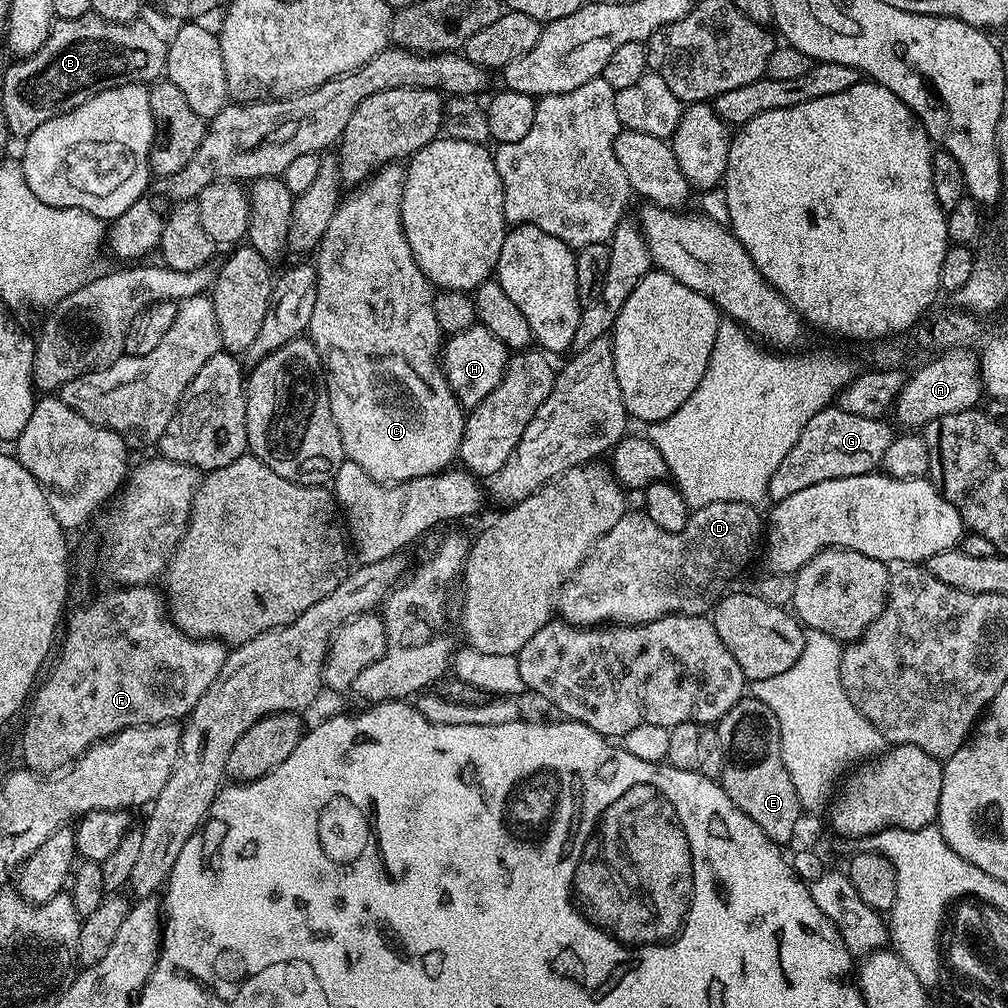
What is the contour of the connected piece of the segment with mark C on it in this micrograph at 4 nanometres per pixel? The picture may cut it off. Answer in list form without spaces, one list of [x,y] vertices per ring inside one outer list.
[[[393,162],[373,172],[363,184],[353,187],[352,192],[343,197],[336,205],[336,212],[326,226],[326,234],[322,234],[320,243],[314,252],[316,266],[316,297],[314,298],[314,314],[310,314],[310,326],[307,335],[312,345],[318,350],[320,362],[324,365],[324,375],[328,385],[330,398],[330,414],[334,414],[334,422],[338,426],[338,434],[342,438],[344,455],[349,460],[358,462],[370,478],[382,484],[401,484],[404,480],[413,480],[429,476],[435,472],[443,472],[453,467],[454,461],[460,455],[460,443],[464,433],[465,409],[461,408],[457,398],[444,377],[442,367],[442,333],[438,326],[438,318],[434,318],[434,285],[428,281],[426,274],[414,262],[410,242],[406,242],[406,234],[402,230],[400,203],[404,189],[405,169],[399,163]]]

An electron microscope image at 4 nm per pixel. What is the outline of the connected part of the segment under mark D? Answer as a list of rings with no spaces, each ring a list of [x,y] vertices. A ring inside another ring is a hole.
[[[719,500],[713,504],[707,504],[695,509],[689,515],[686,526],[677,532],[662,530],[662,526],[654,526],[650,518],[641,512],[625,511],[622,518],[618,518],[617,524],[612,529],[606,530],[602,538],[596,540],[594,547],[588,552],[588,557],[578,566],[578,570],[572,573],[567,584],[560,590],[558,597],[558,616],[565,624],[574,624],[578,628],[595,628],[597,626],[619,626],[622,624],[645,624],[654,622],[663,616],[702,616],[715,605],[721,596],[725,595],[728,583],[747,566],[756,552],[756,543],[762,540],[762,516],[756,513],[757,509],[746,502],[730,502]]]

